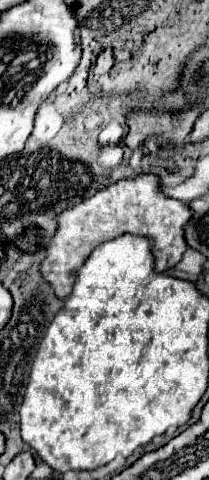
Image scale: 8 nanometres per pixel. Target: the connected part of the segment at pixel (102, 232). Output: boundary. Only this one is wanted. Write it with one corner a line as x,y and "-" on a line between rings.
147,173
133,179
121,179
59,215
57,233
47,249
47,257
41,263
41,273
55,289
57,297
67,297
77,281
77,271
81,269
83,261
87,261
91,251
103,241
115,239
125,231
153,239
153,253
157,257
155,267
159,273
169,271
189,249
185,241
185,225
189,219
191,207
185,201
163,195
157,175

